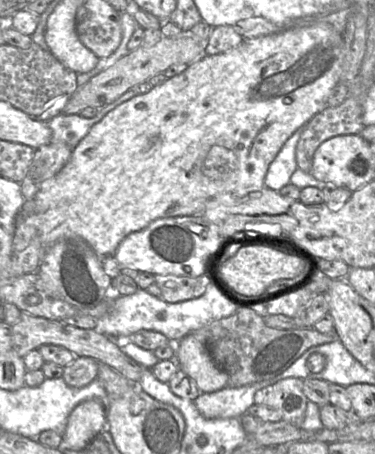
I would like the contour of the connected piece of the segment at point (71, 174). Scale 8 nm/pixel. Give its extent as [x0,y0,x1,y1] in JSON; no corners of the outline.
[20,21,344,257]

